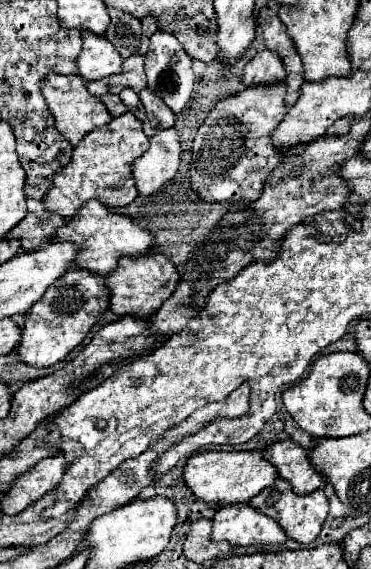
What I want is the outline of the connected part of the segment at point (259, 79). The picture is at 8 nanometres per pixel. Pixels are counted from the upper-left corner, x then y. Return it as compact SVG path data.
M263 49L245 65L241 81L245 87L251 87L251 85L273 85L281 83L283 79L285 69L281 69L281 61L277 61L277 57L269 53L269 49Z

